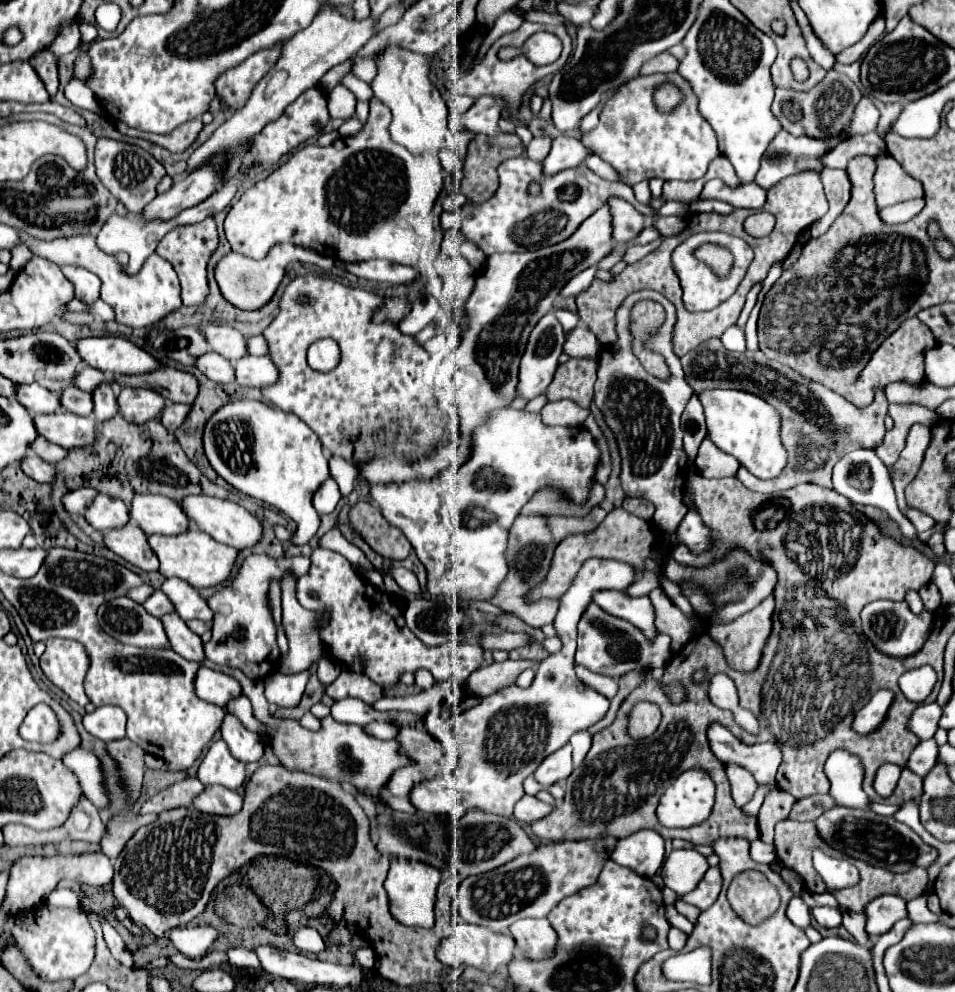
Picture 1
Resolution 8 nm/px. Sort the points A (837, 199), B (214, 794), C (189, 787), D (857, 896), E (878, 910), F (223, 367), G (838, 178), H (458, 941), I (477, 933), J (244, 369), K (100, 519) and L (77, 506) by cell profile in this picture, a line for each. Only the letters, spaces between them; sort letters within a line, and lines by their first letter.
A G
B
C
D
E
F
H I
J
K
L

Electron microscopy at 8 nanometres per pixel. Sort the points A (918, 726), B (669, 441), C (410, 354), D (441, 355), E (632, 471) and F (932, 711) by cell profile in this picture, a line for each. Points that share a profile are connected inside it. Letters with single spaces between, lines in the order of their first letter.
A F
B E
C
D

